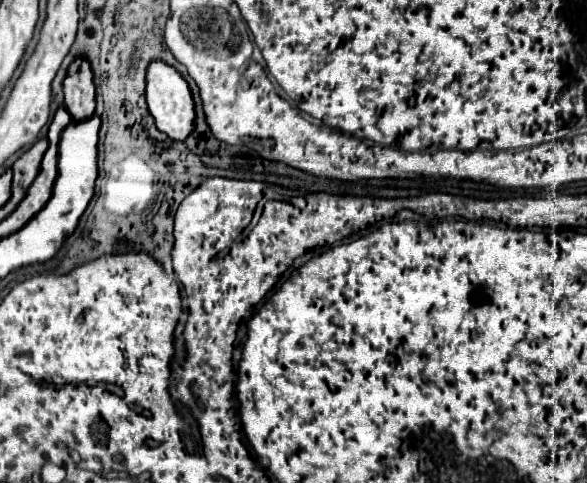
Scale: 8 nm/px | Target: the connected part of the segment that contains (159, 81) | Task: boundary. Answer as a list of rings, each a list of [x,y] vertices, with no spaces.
[[[152,61],[146,73],[146,101],[152,117],[156,119],[156,127],[166,133],[174,141],[184,141],[194,129],[196,129],[196,113],[194,113],[194,99],[192,91],[188,89],[188,83],[182,79],[182,75],[162,63],[162,61]]]

